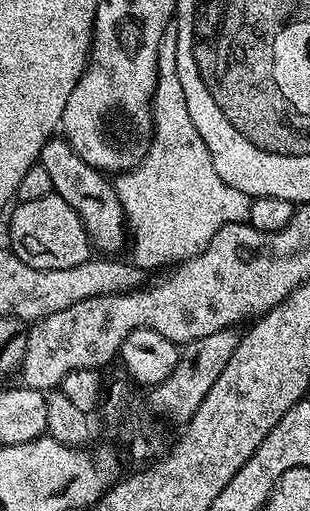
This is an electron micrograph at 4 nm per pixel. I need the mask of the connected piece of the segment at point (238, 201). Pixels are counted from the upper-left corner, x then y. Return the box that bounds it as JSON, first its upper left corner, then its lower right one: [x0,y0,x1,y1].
[113,31,251,271]

